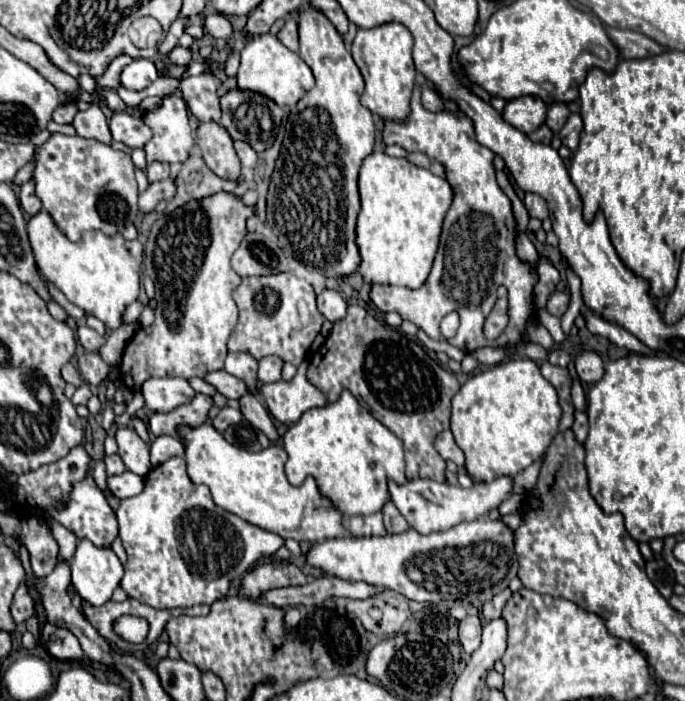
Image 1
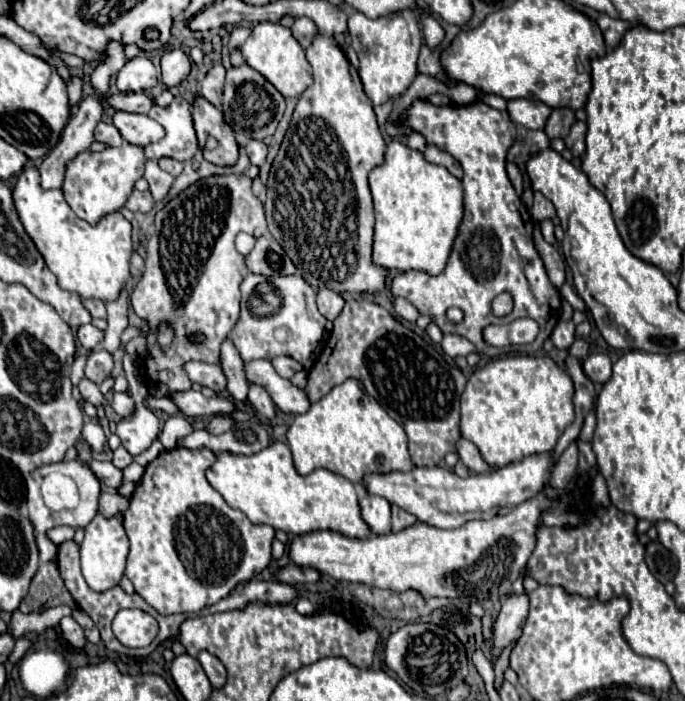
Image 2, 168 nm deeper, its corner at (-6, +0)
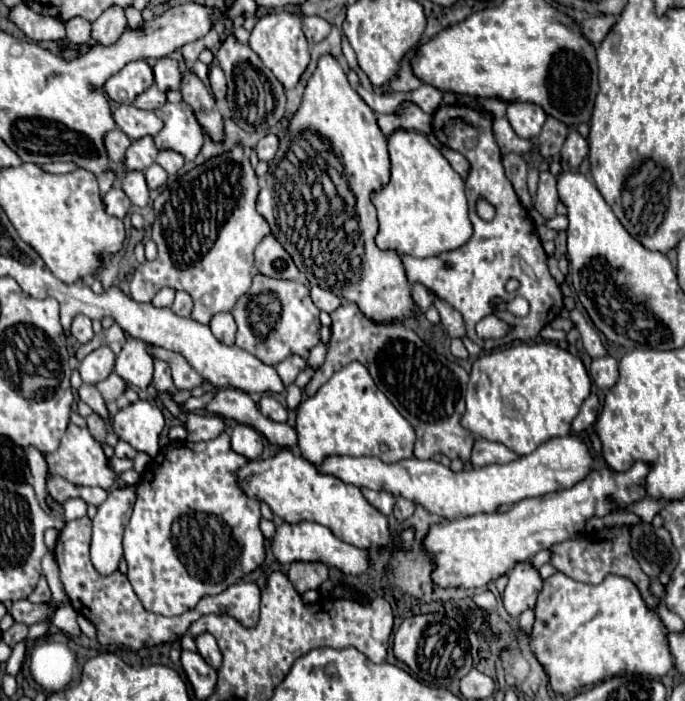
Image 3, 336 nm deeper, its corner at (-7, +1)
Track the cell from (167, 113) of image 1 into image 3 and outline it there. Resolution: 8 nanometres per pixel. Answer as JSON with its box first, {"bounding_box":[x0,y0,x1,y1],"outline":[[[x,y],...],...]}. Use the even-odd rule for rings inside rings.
{"bounding_box":[154,101,204,161],"outline":[[[180,101],[180,103],[164,103],[160,109],[156,109],[156,115],[164,121],[164,129],[154,137],[156,149],[164,151],[176,151],[186,161],[192,161],[204,143],[204,133],[192,113],[192,109]]]}

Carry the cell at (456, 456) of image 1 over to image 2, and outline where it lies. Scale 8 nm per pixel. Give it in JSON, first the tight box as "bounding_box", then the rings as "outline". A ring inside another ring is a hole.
{"bounding_box":[457,438,491,472],"outline":[[[461,438],[461,440],[457,442],[457,454],[459,454],[459,460],[461,460],[469,470],[473,470],[473,472],[489,472],[489,470],[491,470],[489,464],[483,460],[479,448],[477,448],[473,442],[465,440],[465,438]]]}

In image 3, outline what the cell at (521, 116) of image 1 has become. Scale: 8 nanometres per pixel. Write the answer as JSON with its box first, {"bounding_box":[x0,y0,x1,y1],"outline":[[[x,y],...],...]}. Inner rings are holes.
{"bounding_box":[506,101,546,139],"outline":[[[512,101],[508,103],[508,113],[506,113],[512,129],[516,131],[518,137],[524,139],[534,139],[540,135],[540,129],[546,121],[546,113],[540,105],[534,103],[520,103]]]}

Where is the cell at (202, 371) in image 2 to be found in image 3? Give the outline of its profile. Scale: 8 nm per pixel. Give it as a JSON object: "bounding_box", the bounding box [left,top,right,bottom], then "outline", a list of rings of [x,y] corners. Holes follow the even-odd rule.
{"bounding_box":[150,347,204,391],"outline":[[[150,347],[150,353],[156,355],[158,359],[164,359],[164,361],[170,363],[172,379],[174,379],[174,385],[176,385],[178,389],[188,389],[188,391],[192,391],[194,387],[198,387],[198,385],[204,383],[202,375],[200,375],[180,353],[166,351],[166,349],[160,349],[160,347]]]}

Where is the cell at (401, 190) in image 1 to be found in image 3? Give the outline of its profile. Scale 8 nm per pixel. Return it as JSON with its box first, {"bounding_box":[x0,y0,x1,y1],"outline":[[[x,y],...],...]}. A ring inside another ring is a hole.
{"bounding_box":[372,129,472,259],"outline":[[[404,129],[392,133],[388,137],[388,151],[392,161],[390,181],[372,193],[380,223],[376,245],[418,259],[462,247],[472,235],[462,177],[422,133]]]}

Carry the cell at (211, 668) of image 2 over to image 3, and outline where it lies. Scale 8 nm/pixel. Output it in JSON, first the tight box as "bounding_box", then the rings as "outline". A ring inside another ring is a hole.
{"bounding_box":[196,633,222,669],"outline":[[[204,633],[204,635],[200,635],[198,639],[196,639],[196,647],[198,647],[198,653],[204,657],[204,661],[212,667],[212,669],[220,669],[220,665],[222,665],[222,653],[220,653],[220,649],[218,649],[218,645],[216,645],[216,639],[212,637],[212,635],[208,635],[208,633]]]}

